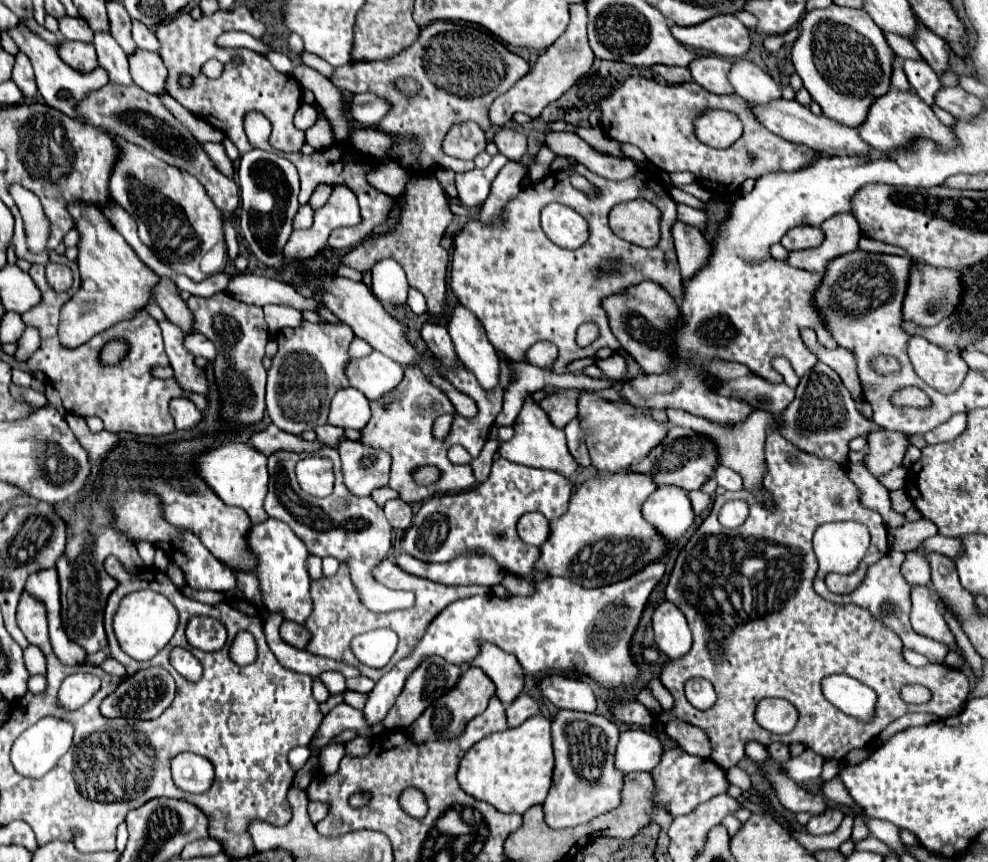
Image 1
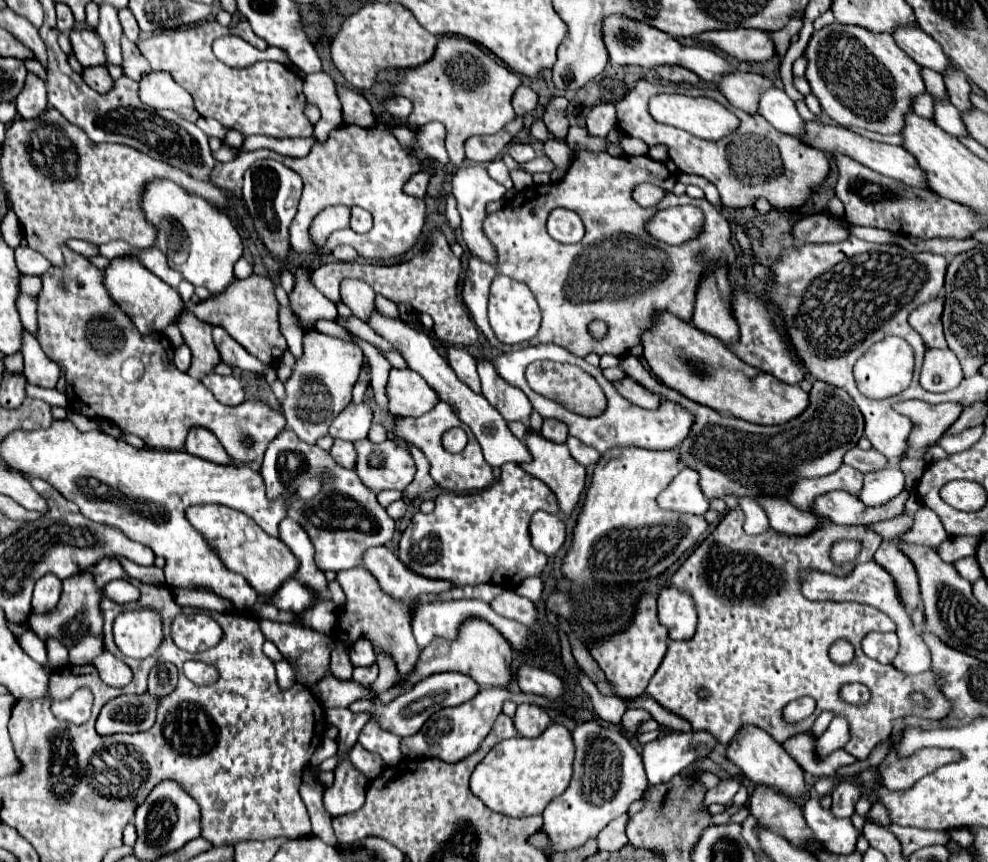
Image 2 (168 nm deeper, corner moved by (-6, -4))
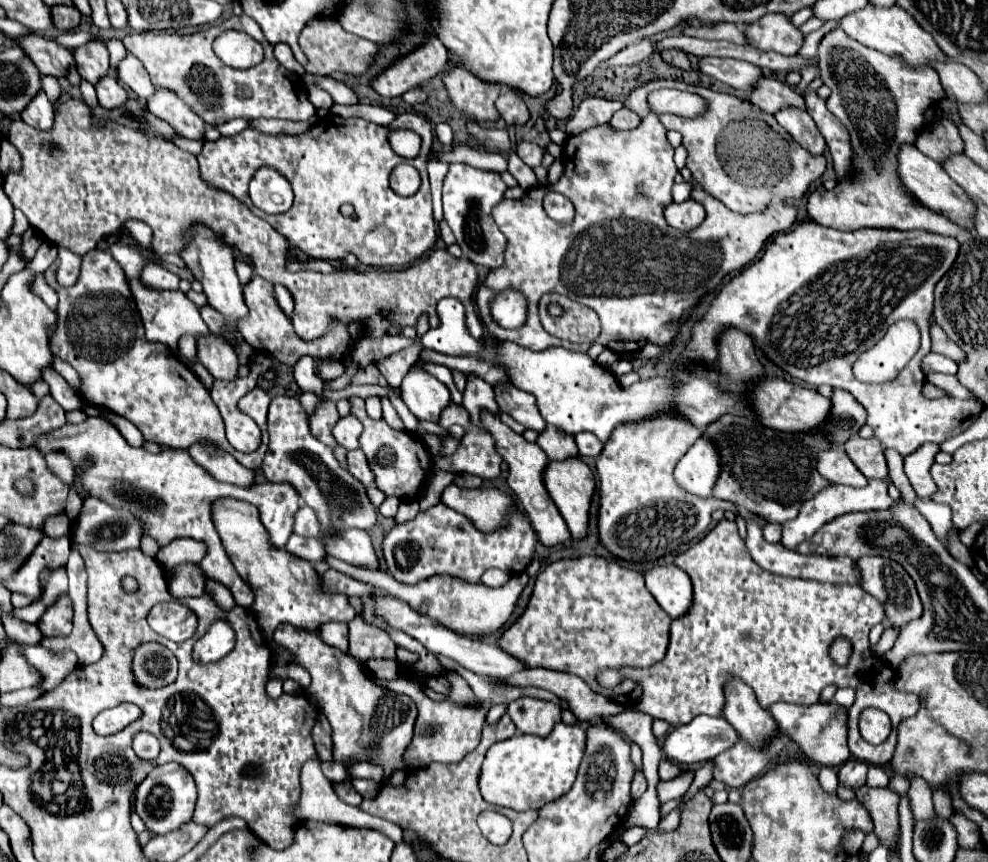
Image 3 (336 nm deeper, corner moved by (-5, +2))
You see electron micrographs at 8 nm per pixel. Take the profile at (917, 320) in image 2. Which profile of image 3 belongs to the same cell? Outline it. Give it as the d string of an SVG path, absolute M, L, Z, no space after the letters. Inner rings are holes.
M935 321L931 325L931 339L933 339L933 351L935 353L941 353L941 355L945 355L949 359L955 359L955 363L965 361L965 353L961 351L961 347L957 347L957 343L953 343L945 335L945 331L941 331L941 327L935 325Z

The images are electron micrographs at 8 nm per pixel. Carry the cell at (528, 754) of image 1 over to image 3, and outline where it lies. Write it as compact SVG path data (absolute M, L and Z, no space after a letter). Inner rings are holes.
M557 723L547 737L539 735L513 735L507 741L491 745L481 767L481 795L487 803L509 807L517 811L541 809L545 803L565 795L577 775L581 759L585 755L587 731L579 725Z

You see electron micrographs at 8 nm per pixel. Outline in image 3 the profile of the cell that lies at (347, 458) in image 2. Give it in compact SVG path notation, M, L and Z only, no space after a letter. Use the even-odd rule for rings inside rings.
M361 449L357 451L349 451L347 453L347 461L349 461L349 473L361 481L365 487L373 485L373 471L369 469L369 463L365 459L365 453Z

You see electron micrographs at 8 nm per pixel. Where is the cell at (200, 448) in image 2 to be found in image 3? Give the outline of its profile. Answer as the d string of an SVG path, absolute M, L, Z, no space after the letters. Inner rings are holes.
M201 443L201 445L189 447L189 453L217 481L225 481L225 483L239 485L239 487L253 487L253 483L255 483L255 471L243 467L241 463L237 463L237 459L233 455L229 455L221 449L203 447L203 443Z

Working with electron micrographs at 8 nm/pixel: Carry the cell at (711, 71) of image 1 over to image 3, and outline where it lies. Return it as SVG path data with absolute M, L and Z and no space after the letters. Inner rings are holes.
M765 77L757 83L753 93L749 95L749 101L757 107L761 107L767 113L777 113L781 107L797 107L797 109L807 109L803 97L791 89L785 83L779 83L771 77Z

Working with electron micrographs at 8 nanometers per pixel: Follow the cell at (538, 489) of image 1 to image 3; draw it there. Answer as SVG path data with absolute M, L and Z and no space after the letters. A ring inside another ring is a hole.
M439 503L425 513L419 513L413 521L395 525L383 539L383 557L387 563L387 573L405 585L417 585L435 573L447 573L469 583L477 583L491 567L503 569L509 575L523 573L535 551L535 541L537 537L531 523L519 509L517 515L509 517L507 529L485 535L477 531L465 515Z

